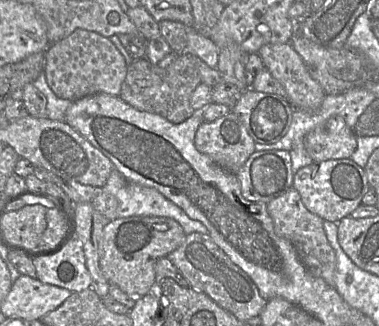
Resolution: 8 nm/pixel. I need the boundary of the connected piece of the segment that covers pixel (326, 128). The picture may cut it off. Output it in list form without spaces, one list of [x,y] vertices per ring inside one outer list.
[[[337,115],[317,125],[304,139],[304,148],[313,162],[350,158],[356,147],[356,135]]]

